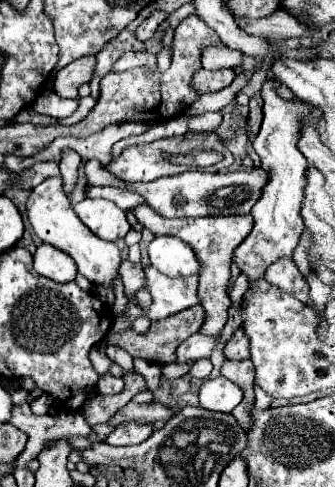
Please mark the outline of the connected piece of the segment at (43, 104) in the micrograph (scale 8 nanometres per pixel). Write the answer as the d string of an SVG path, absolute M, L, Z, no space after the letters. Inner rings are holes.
M42 93L34 105L32 105L38 113L42 115L50 115L54 119L64 119L64 117L70 117L76 107L78 107L78 99L62 99L58 97L56 93Z

